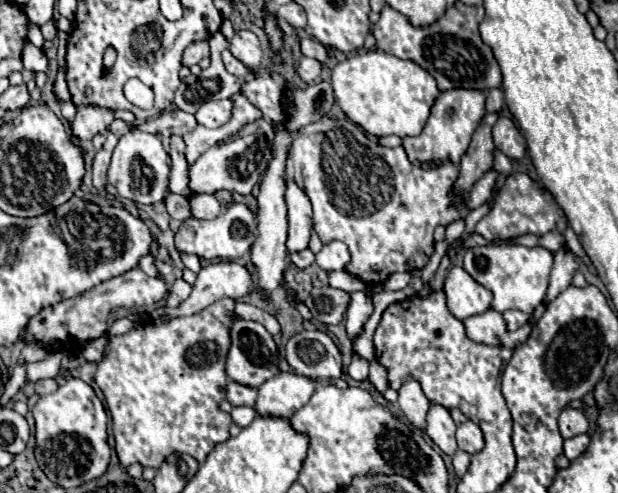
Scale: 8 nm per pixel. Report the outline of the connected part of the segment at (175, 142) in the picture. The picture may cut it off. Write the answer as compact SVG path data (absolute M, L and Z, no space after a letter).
M178 135L170 137L170 151L168 155L171 158L170 166L170 191L190 197L188 189L188 163L184 159L184 141Z

